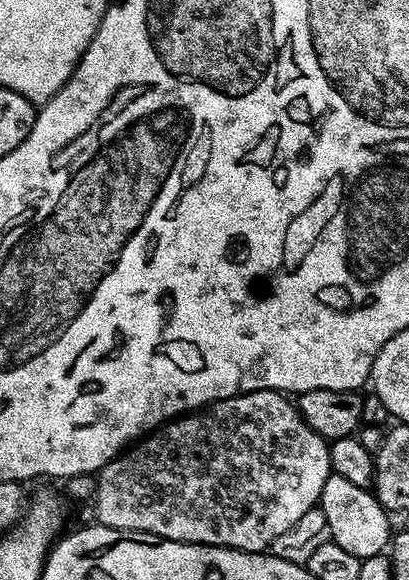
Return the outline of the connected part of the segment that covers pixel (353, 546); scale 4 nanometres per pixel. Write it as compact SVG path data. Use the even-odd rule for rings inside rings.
M331 474L328 482L324 482L320 507L328 518L331 541L343 550L348 550L348 554L363 561L369 556L380 556L387 551L392 539L391 517L370 488L361 488Z

